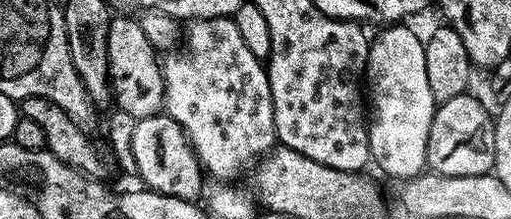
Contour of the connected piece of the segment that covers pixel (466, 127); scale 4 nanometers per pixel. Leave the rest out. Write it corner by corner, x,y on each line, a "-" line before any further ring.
464,92
436,105
429,128
426,165
445,176
481,176
494,171
495,118
474,95

